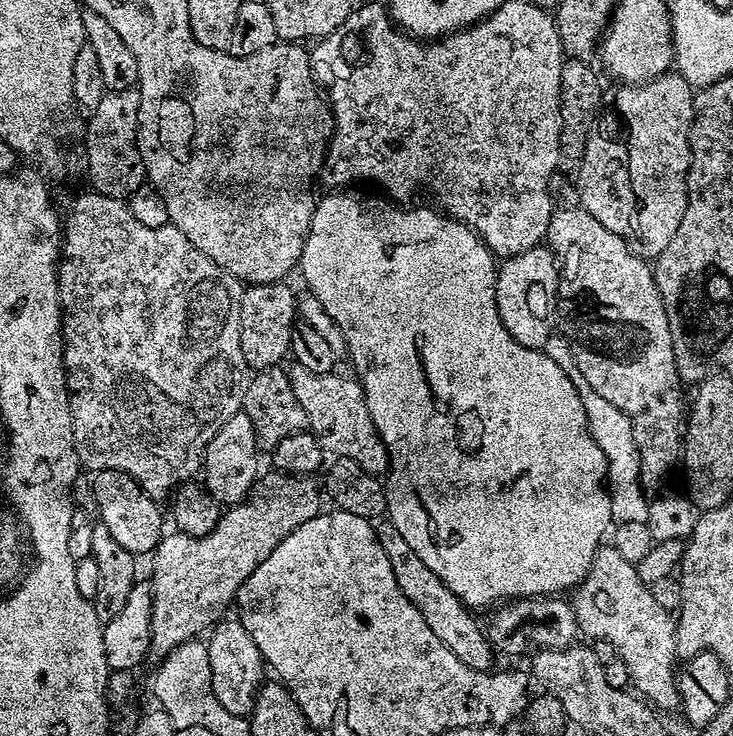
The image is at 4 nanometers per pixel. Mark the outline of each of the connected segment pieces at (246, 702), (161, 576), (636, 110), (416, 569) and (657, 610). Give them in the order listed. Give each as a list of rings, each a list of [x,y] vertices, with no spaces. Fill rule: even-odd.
[[[221,619],[206,636],[210,654],[212,689],[214,698],[218,698],[220,705],[226,710],[230,710],[230,714],[247,717],[251,713],[256,701],[256,694],[265,679],[266,665],[258,646],[254,646],[254,638],[250,638],[250,634],[246,634],[246,626],[242,626],[239,619],[228,619]]]
[[[272,470],[269,476],[261,475],[252,489],[244,495],[237,504],[223,509],[218,526],[210,530],[205,536],[191,536],[185,532],[169,531],[161,535],[160,541],[150,553],[152,559],[152,613],[150,614],[148,651],[156,658],[163,658],[170,654],[180,644],[188,640],[197,639],[207,633],[225,615],[224,612],[233,607],[238,590],[250,574],[254,574],[256,567],[270,554],[274,554],[274,546],[286,538],[302,522],[310,522],[310,518],[319,516],[322,511],[322,488],[316,484],[308,474],[285,474],[279,470]]]
[[[669,70],[663,76],[648,80],[644,84],[630,84],[617,87],[616,108],[626,133],[628,146],[628,165],[630,166],[630,182],[636,195],[636,231],[640,240],[639,253],[645,260],[655,261],[666,246],[670,246],[670,238],[678,231],[682,223],[682,214],[686,214],[688,201],[688,171],[692,161],[690,146],[690,130],[692,129],[692,97],[694,89],[675,71]]]
[[[380,523],[375,525],[376,537],[382,551],[386,553],[390,567],[394,569],[394,582],[398,582],[398,590],[402,590],[406,598],[410,598],[414,610],[422,614],[426,626],[430,626],[436,637],[442,638],[442,642],[446,642],[446,646],[450,646],[450,650],[454,650],[454,654],[458,654],[458,658],[462,658],[466,666],[483,672],[489,671],[493,667],[494,645],[488,639],[482,624],[472,617],[475,615],[455,596],[450,586],[446,586],[446,582],[442,582],[442,578],[438,578],[438,574],[434,574],[434,570],[430,570],[430,566],[426,566],[426,562],[422,562],[418,554],[414,554],[414,549],[406,543],[402,534],[398,534],[392,523]]]
[[[600,547],[588,577],[571,593],[570,603],[580,632],[592,640],[605,640],[614,646],[618,659],[626,662],[626,670],[630,670],[631,687],[646,698],[647,703],[660,710],[679,709],[676,621],[673,613],[662,610],[662,606],[654,602],[651,587],[642,582],[636,565],[622,558],[614,547]]]

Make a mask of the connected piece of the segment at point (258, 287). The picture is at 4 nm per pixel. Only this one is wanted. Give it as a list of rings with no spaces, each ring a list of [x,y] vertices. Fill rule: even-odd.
[[[275,280],[265,284],[250,284],[241,291],[240,309],[238,310],[238,338],[242,342],[242,358],[246,358],[249,369],[275,368],[283,356],[292,351],[292,329],[298,316],[298,296],[292,293],[288,282]]]

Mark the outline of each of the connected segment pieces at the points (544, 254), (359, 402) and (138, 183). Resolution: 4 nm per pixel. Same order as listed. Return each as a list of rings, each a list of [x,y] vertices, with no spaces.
[[[547,246],[531,248],[517,256],[509,256],[497,267],[496,305],[498,306],[498,318],[502,318],[502,326],[506,326],[510,338],[514,338],[514,342],[518,342],[524,348],[544,349],[546,342],[554,334],[561,275],[558,261],[552,255],[551,248]]]
[[[296,366],[290,375],[294,386],[294,395],[302,410],[306,410],[308,428],[318,438],[325,453],[341,460],[353,460],[362,466],[362,470],[373,474],[387,473],[390,465],[388,451],[370,418],[366,406],[364,387],[359,379],[348,376],[336,376],[335,371],[326,374],[310,374],[310,370]]]
[[[127,88],[126,91],[107,91],[98,106],[91,109],[90,118],[88,117],[85,125],[85,144],[87,179],[93,191],[124,200],[145,184],[144,163],[136,141],[139,105],[139,91],[136,88]]]

